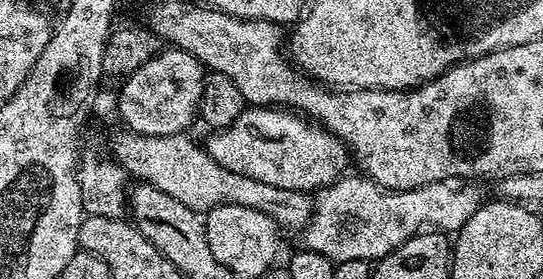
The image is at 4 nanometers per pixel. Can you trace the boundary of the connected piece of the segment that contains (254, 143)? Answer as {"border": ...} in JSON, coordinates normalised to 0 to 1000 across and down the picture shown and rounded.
{"border":[[[455,380],[453,394],[427,434],[427,448],[405,455],[385,473],[387,502],[378,502],[376,523],[392,570],[413,606],[427,620],[464,634],[470,649],[486,649],[492,663],[510,674],[584,692],[606,656],[639,624],[637,581],[646,581],[648,559],[635,513],[626,509],[610,470],[554,409],[516,384]]]}

